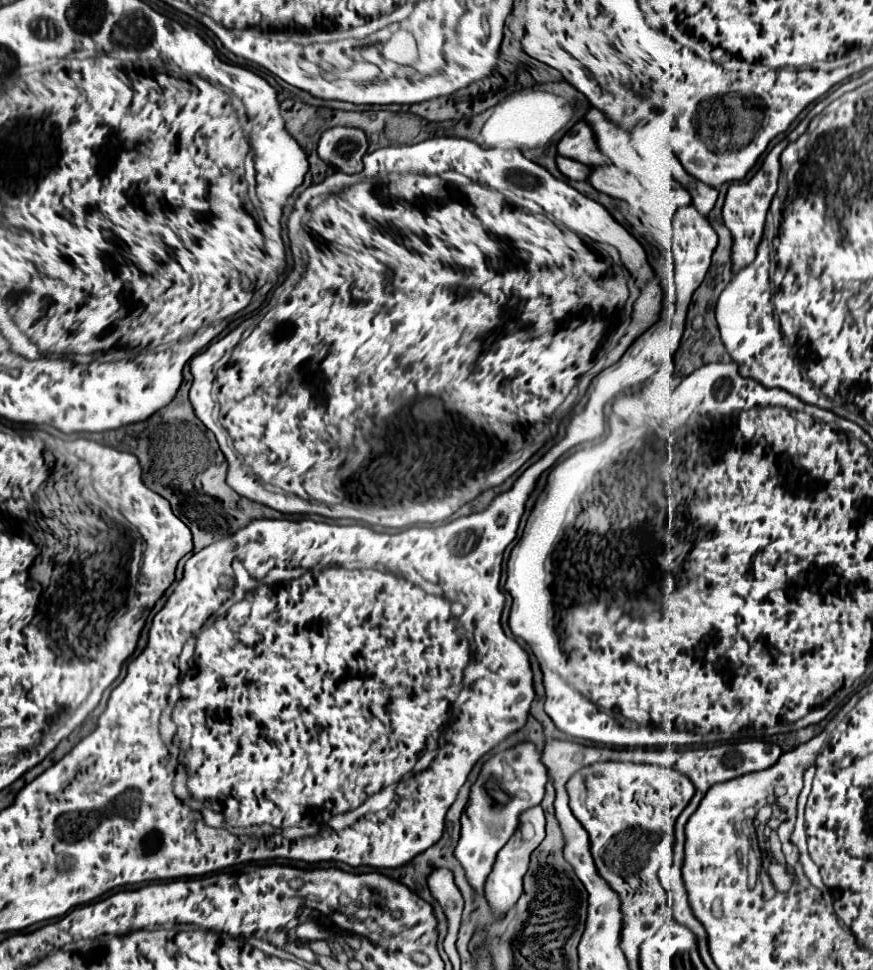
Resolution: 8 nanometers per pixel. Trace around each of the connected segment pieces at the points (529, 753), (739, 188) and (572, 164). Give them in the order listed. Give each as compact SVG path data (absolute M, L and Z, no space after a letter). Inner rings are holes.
M529 742L499 752L483 764L481 774L471 788L467 808L461 816L461 838L455 848L455 858L461 862L467 882L471 884L475 894L483 894L485 880L493 870L499 850L509 842L509 838L515 834L519 826L519 816L525 810L541 804L545 796L545 784L547 784L547 768L541 762L541 750ZM507 764L517 774L513 782L503 780L503 768Z
M809 121L800 122L785 139L776 144L765 156L761 170L751 180L745 183L733 182L729 186L727 196L725 196L725 204L723 204L723 222L733 236L733 248L731 248L731 272L733 274L737 274L739 270L743 270L747 264L751 264L755 260L755 254L757 254L757 248L759 248L759 242L761 242L763 230L765 230L765 216L767 216L771 198L778 187L781 172L780 155L790 142L795 141L806 132L808 124Z
M557 156L555 162L557 162L557 168L561 170L561 174L567 176L569 180L587 180L589 166L581 164L577 160L571 160L571 158L563 158L563 156Z

